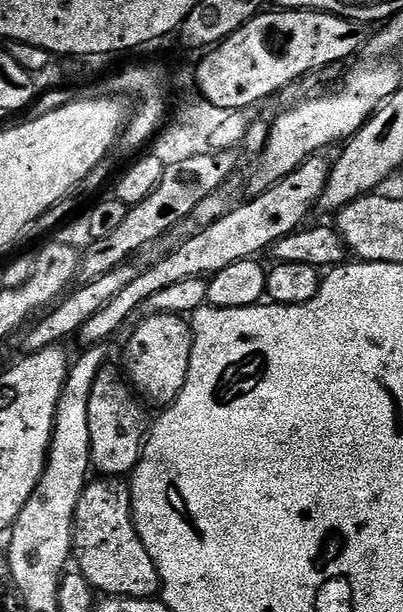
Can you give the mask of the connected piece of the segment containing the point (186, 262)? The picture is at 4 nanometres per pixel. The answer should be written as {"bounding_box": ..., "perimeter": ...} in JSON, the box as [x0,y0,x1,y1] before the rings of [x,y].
{"bounding_box":[77,155,331,349],"perimeter":[[[326,155],[310,156],[304,164],[297,166],[297,170],[293,170],[293,174],[289,174],[283,180],[278,180],[273,187],[265,189],[260,196],[248,199],[248,204],[243,202],[236,203],[231,211],[226,212],[217,222],[213,222],[213,226],[205,226],[205,230],[195,232],[193,235],[180,239],[179,245],[172,250],[168,256],[163,256],[160,260],[156,259],[152,263],[149,270],[145,270],[145,274],[139,275],[134,282],[129,282],[129,286],[125,286],[125,290],[121,290],[121,294],[117,294],[117,298],[113,298],[113,302],[109,302],[109,306],[104,306],[101,310],[97,310],[97,314],[93,314],[93,318],[89,318],[89,322],[85,322],[85,326],[79,329],[77,340],[83,343],[84,349],[95,347],[97,344],[107,344],[110,336],[115,336],[123,328],[123,323],[132,315],[138,313],[141,302],[145,302],[149,298],[153,298],[153,294],[157,294],[157,290],[165,290],[169,286],[174,286],[177,282],[185,282],[189,278],[210,278],[216,276],[221,270],[225,270],[225,266],[233,266],[233,262],[241,262],[258,257],[258,252],[270,249],[281,238],[285,238],[289,234],[298,232],[300,228],[308,223],[307,215],[312,211],[316,211],[321,194],[325,190],[328,178],[331,177],[330,159],[326,160]]]}

